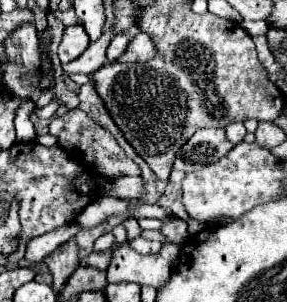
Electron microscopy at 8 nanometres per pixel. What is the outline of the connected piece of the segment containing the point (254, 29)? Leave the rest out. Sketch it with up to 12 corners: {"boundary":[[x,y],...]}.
{"boundary":[[243,21],[241,27],[252,37],[266,35],[265,21]]}

